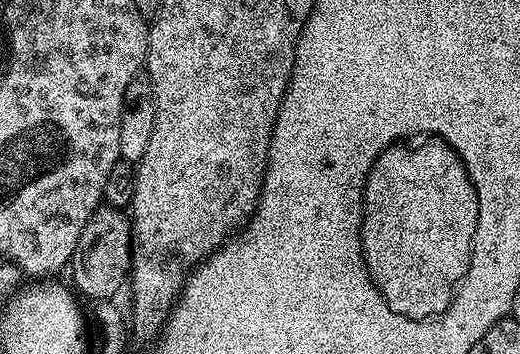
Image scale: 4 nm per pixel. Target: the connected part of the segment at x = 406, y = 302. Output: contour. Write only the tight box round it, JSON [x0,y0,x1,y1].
[361,137,479,321]

